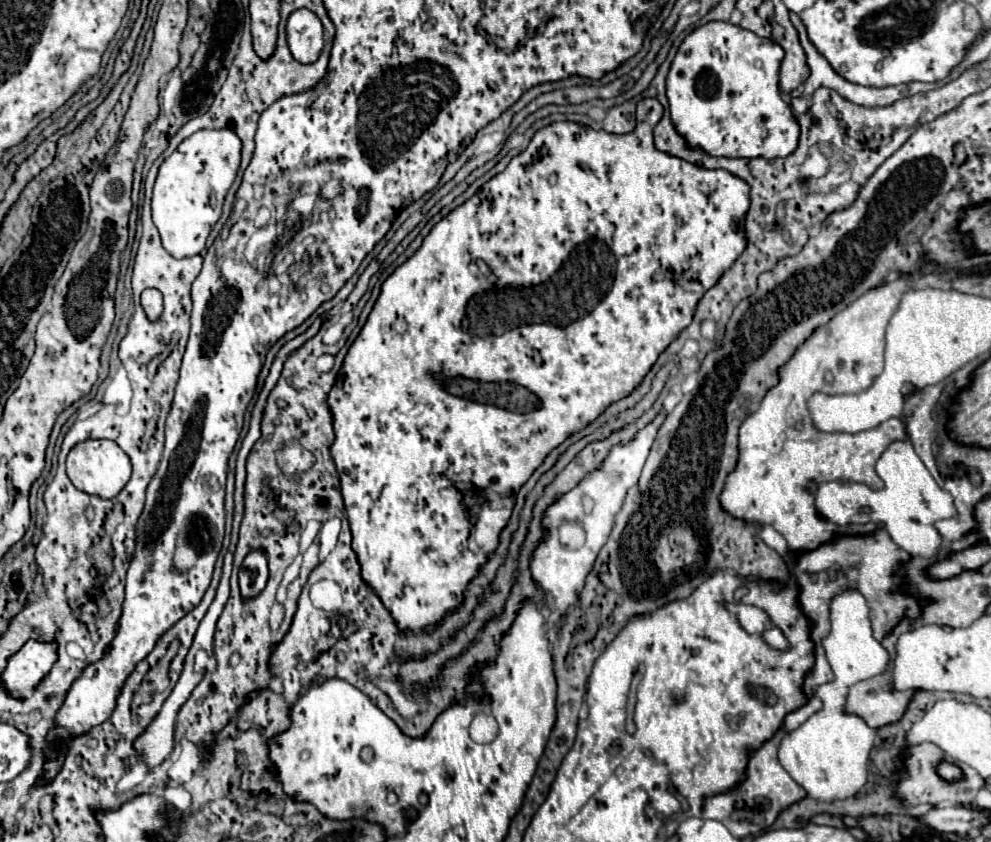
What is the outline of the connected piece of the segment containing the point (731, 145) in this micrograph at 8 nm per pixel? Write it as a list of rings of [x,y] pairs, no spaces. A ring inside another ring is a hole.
[[[707,22],[695,28],[682,41],[667,76],[667,98],[671,106],[671,120],[677,132],[685,136],[689,146],[699,146],[711,156],[727,156],[727,158],[789,156],[797,148],[801,130],[793,116],[791,106],[783,100],[779,90],[779,66],[783,56],[785,50],[777,42],[761,38],[729,22]]]

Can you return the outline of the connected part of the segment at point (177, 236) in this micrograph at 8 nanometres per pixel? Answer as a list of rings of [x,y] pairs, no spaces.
[[[199,130],[165,158],[153,186],[151,212],[161,244],[173,258],[195,256],[205,248],[207,236],[221,216],[223,198],[237,176],[239,162],[241,140],[233,130]]]

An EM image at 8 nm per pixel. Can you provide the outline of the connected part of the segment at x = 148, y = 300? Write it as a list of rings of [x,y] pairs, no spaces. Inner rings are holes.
[[[145,290],[141,294],[141,304],[149,316],[149,320],[157,320],[161,316],[161,308],[163,308],[163,300],[161,300],[161,292],[157,290]]]

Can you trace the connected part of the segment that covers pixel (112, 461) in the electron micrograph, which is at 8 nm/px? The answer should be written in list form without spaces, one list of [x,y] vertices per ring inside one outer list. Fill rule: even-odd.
[[[101,438],[101,440],[83,440],[71,448],[67,454],[67,476],[69,480],[83,492],[95,494],[101,498],[113,498],[117,492],[123,490],[123,486],[131,478],[131,460],[129,456],[119,448],[117,442]]]

